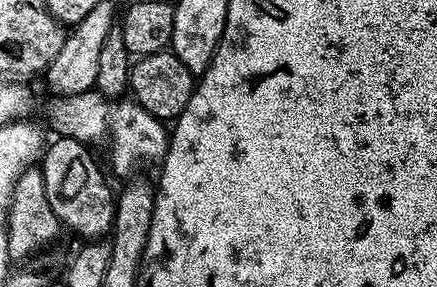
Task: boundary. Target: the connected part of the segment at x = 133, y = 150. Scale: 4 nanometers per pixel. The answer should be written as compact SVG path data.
M94 89L83 92L81 95L59 96L49 108L49 122L56 131L55 134L59 136L73 138L86 144L94 144L93 142L103 144L107 140L107 156L111 159L111 168L117 175L123 176L122 178L134 177L142 173L139 171L149 167L150 164L158 165L167 155L168 125L153 114L149 114L149 111L143 109L131 98L112 98Z

